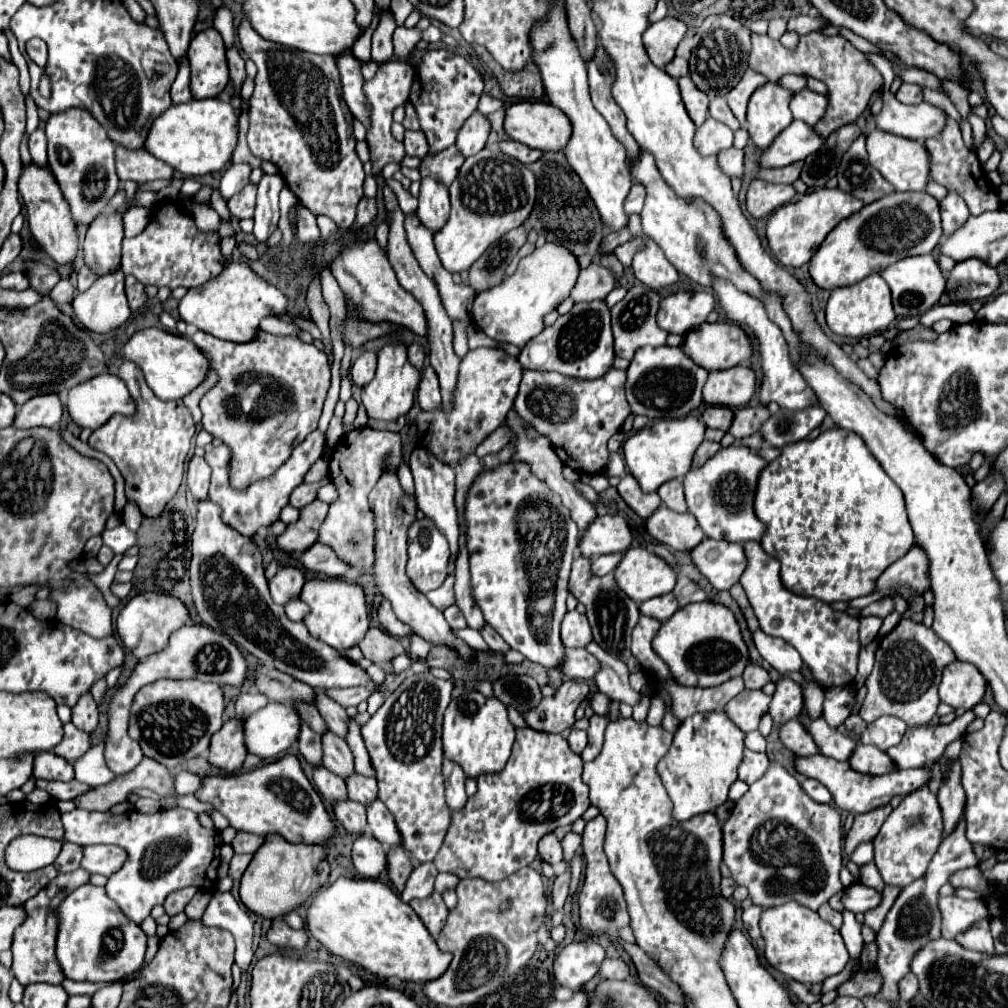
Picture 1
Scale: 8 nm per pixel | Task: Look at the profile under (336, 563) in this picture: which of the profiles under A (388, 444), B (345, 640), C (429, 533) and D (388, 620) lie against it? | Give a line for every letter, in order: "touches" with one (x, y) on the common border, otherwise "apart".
A: touches (334, 551)
B: touches (327, 577)
C: apart
D: apart

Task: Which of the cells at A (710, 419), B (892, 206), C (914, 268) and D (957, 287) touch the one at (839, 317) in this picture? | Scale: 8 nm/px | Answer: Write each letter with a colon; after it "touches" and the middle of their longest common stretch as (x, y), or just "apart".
A: apart
B: touches (856, 282)
C: touches (890, 295)
D: apart

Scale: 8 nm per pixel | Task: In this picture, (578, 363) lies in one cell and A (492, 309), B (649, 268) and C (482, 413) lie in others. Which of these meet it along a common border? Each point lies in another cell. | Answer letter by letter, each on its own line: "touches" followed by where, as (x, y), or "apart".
A: touches (534, 336)
B: apart
C: touches (520, 363)

